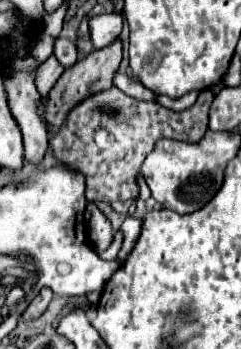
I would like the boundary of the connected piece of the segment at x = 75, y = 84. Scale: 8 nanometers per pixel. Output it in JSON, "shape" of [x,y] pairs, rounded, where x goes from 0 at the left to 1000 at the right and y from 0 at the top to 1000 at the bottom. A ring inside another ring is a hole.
{"shape":[[[485,109],[469,126],[452,126],[444,138],[419,138],[419,143],[386,143],[369,160],[336,166],[320,183],[303,183],[295,195],[278,195],[286,206],[261,206],[253,223],[237,229],[237,241],[220,246],[220,258],[203,264],[203,287],[187,298],[187,344],[195,344],[195,367],[220,378],[245,372],[245,361],[261,361],[270,350],[270,327],[311,304],[328,298],[344,281],[361,281],[369,269],[394,269],[394,264],[427,264],[444,252],[469,246],[461,223],[469,212],[485,206],[494,195],[494,178],[502,178],[502,143],[510,143],[510,126],[502,126],[502,109]]]}

